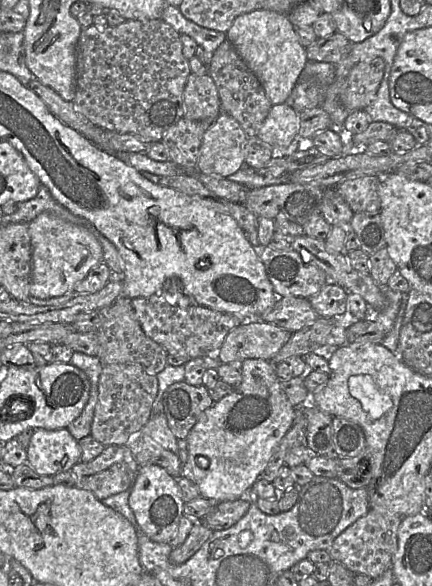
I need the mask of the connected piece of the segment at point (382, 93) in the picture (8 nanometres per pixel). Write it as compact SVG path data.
M384 71L383 79L377 91L375 99L363 110L372 121L386 122L397 129L406 129L409 115L397 109L390 100L389 76Z

